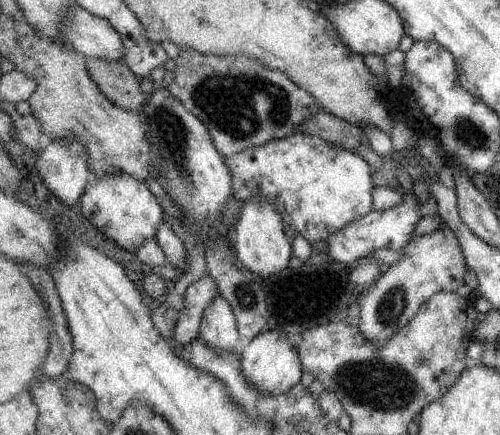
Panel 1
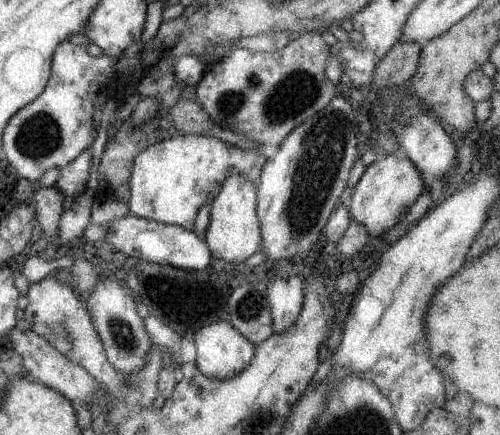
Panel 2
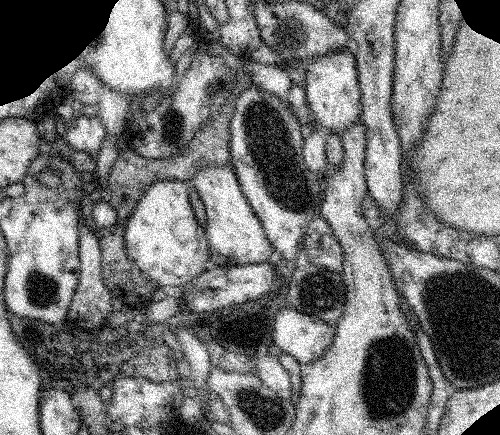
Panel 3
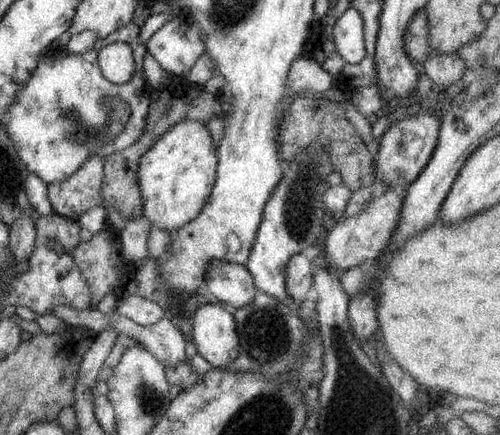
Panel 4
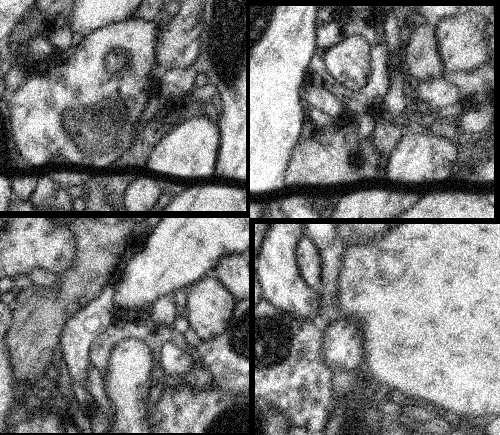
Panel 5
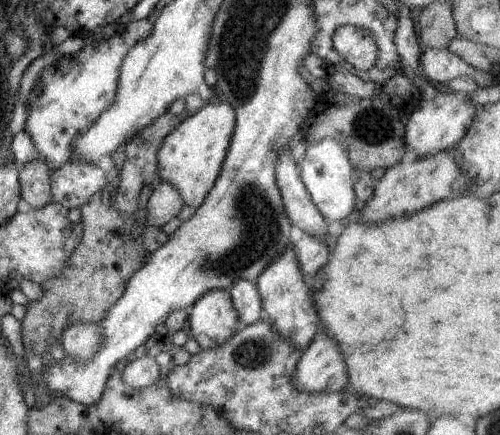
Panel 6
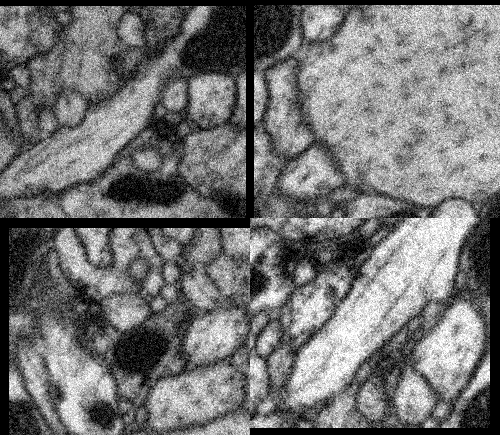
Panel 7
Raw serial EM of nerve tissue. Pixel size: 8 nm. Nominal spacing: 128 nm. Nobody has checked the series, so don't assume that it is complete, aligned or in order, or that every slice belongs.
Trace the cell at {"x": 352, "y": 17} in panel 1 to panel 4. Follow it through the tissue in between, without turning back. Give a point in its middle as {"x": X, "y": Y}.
{"x": 112, "y": 4}

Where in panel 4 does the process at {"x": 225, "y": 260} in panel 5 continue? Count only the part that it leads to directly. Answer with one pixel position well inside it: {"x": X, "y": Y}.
{"x": 231, "y": 283}

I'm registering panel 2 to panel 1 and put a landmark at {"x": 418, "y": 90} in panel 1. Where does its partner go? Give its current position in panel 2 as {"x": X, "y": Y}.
{"x": 81, "y": 90}

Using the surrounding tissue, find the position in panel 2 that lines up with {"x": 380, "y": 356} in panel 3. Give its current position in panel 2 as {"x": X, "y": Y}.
{"x": 261, "y": 407}

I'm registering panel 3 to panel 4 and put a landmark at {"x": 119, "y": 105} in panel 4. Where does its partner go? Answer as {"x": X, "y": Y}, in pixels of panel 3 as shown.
{"x": 78, "y": 208}

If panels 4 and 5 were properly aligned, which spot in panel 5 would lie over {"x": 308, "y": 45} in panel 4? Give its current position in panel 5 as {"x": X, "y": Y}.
{"x": 309, "y": 64}

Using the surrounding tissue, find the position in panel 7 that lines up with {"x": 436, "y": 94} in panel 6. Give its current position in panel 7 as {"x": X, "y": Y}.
{"x": 195, "y": 321}

